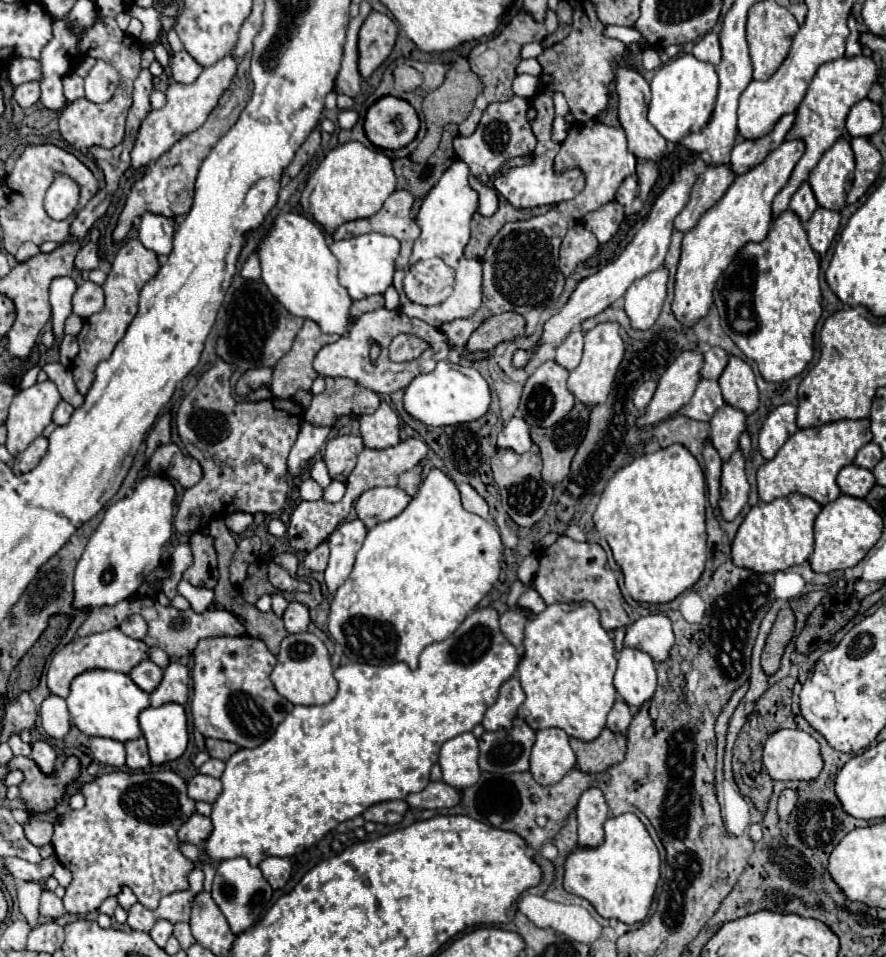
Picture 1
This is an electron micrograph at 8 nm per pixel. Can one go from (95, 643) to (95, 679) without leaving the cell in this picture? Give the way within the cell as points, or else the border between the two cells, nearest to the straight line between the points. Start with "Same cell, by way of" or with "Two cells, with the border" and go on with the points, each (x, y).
Two cells, with the border (66, 699), (70, 692), (69, 688), (72, 679), (87, 670), (105, 669), (128, 674)

